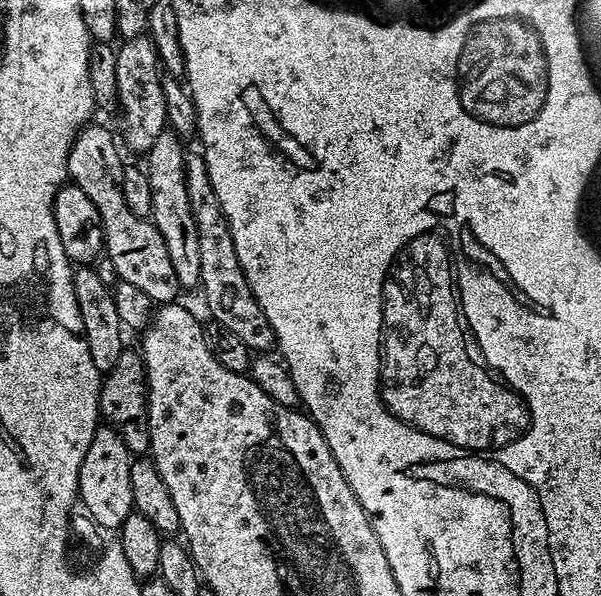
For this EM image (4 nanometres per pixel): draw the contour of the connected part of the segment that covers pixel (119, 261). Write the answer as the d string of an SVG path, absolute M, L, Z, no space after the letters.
M89 123L77 132L72 149L68 152L71 183L77 184L90 197L90 202L98 206L98 214L104 227L106 255L114 262L119 279L142 290L142 294L146 294L146 298L150 298L157 305L173 303L179 297L176 295L181 295L182 289L174 274L174 262L170 260L166 238L162 238L151 219L134 214L126 206L122 198L122 174L126 164L125 161L120 161L121 145L113 129L111 132L96 123Z

